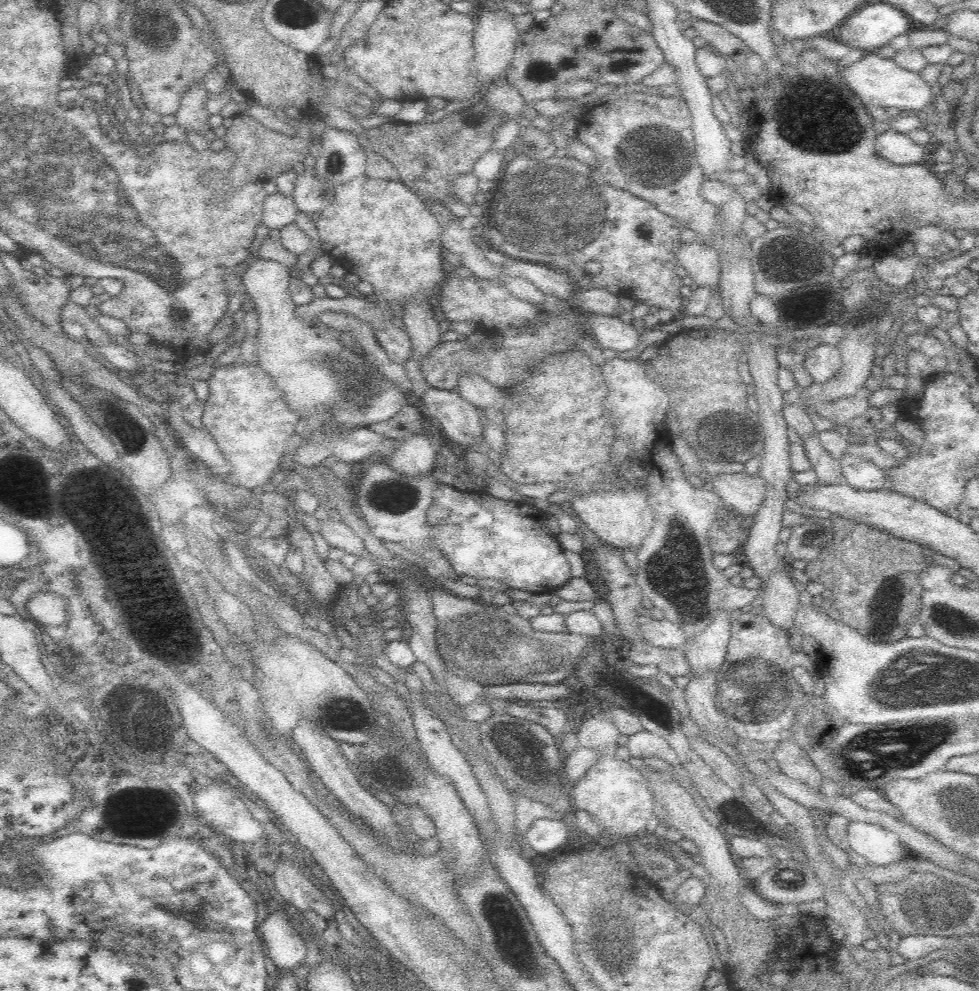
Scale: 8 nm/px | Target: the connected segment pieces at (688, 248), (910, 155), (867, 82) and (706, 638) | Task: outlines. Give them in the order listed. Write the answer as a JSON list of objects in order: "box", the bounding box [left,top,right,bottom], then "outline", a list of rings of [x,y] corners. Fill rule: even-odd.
[{"box":[676,240,722,291],"outline":[[[700,240],[682,242],[676,254],[677,264],[685,268],[696,286],[708,286],[713,291],[719,289],[722,261],[712,245],[704,244]]]},{"box":[876,131,925,164],"outline":[[[886,131],[876,140],[876,152],[892,164],[923,164],[925,148],[913,142],[908,135]]]},{"box":[841,54,932,114],"outline":[[[866,54],[854,64],[844,64],[841,72],[844,82],[850,90],[862,101],[864,105],[876,107],[898,108],[905,113],[925,114],[930,109],[932,100],[932,86],[928,85],[920,75],[920,72],[910,72],[900,68],[894,59],[880,58],[876,54]]]},{"box":[682,611,730,676],"outline":[[[726,611],[712,620],[706,630],[700,632],[692,642],[682,644],[689,663],[689,675],[700,676],[704,671],[718,674],[728,656],[728,640],[730,640],[730,620]]]}]

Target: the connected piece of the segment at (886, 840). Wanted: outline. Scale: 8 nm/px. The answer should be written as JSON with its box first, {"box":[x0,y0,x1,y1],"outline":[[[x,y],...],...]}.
{"box":[847,821,907,867],"outline":[[[850,821],[847,842],[861,863],[874,867],[906,860],[907,851],[899,836],[877,824]]]}

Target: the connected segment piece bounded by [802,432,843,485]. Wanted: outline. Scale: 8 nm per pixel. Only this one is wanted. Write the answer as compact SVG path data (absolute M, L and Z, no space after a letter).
M814 432L812 436L802 439L806 456L811 464L811 469L816 472L817 481L822 485L831 485L842 482L843 474L839 459L832 457L821 446L819 433Z

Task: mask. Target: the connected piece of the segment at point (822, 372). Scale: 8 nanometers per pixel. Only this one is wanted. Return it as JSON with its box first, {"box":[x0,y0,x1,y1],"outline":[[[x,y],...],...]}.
{"box":[804,343,842,385],"outline":[[[820,343],[817,347],[808,350],[804,366],[813,378],[813,382],[823,385],[842,366],[840,349],[837,345]]]}

